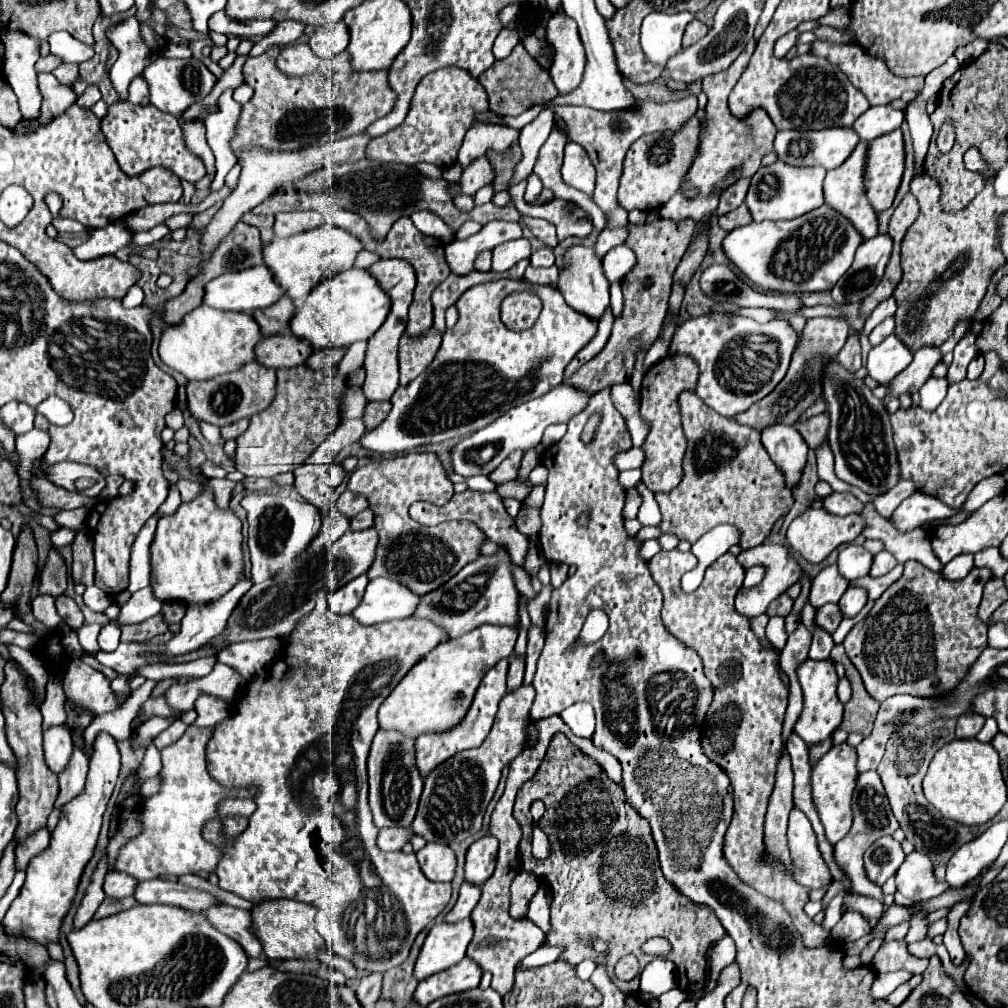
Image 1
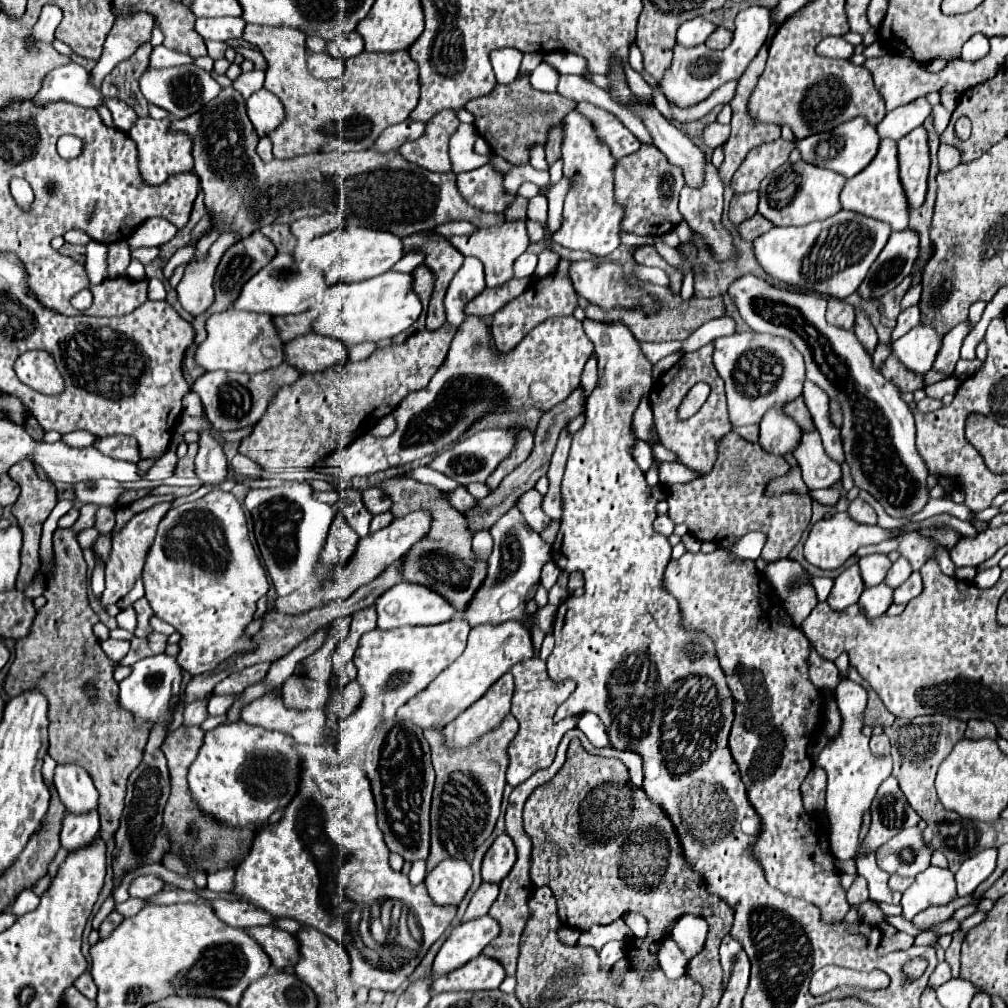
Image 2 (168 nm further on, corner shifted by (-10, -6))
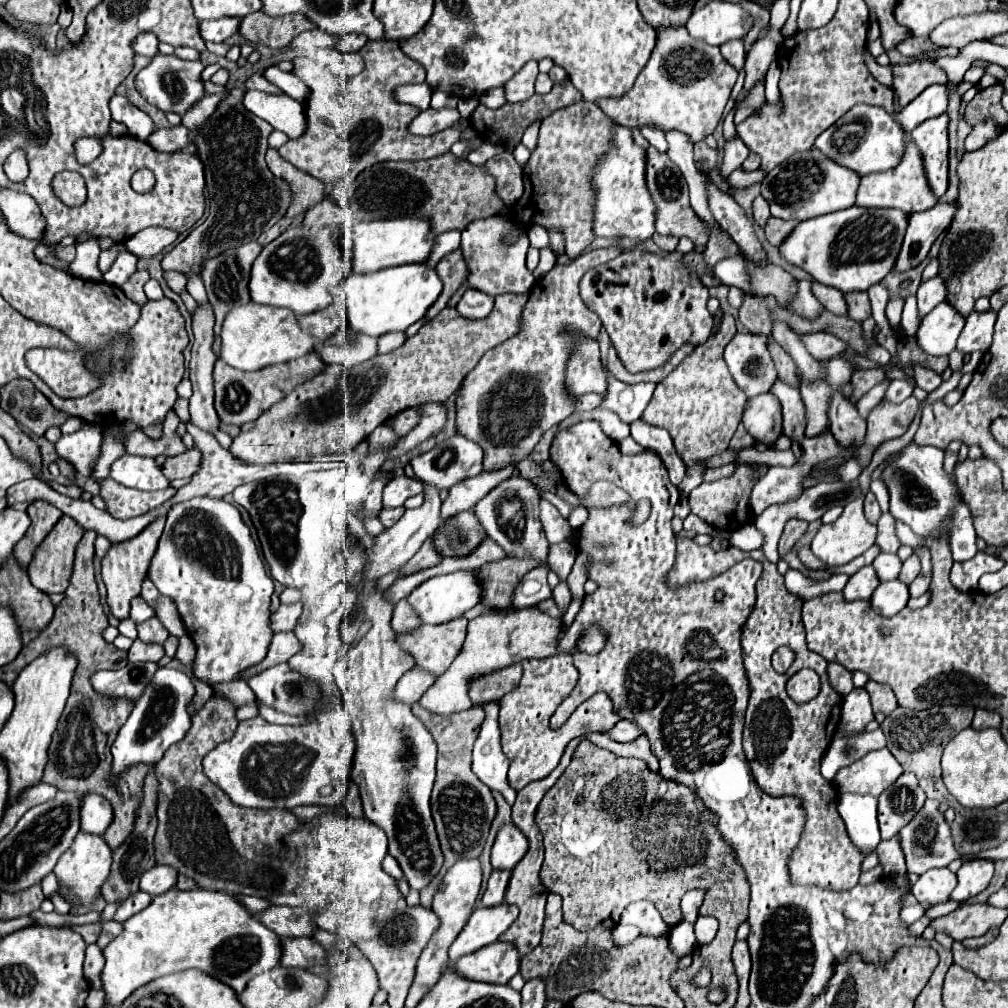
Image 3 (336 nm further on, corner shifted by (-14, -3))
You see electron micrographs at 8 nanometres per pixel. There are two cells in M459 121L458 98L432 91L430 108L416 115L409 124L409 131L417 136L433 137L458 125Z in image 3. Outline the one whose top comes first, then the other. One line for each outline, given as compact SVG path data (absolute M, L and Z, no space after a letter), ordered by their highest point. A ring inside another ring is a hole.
M432 91L430 107L440 109L444 107L458 107L458 98L445 95L445 93Z
M430 107L418 113L409 124L409 131L417 136L433 137L438 132L451 129L459 124L460 112L458 107L434 109Z

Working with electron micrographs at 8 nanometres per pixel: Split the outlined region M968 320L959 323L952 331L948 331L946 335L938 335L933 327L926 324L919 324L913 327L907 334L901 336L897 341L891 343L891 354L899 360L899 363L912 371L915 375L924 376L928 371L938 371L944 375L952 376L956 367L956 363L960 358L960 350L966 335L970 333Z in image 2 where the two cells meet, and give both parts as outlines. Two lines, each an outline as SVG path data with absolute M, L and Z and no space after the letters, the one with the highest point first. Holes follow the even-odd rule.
M965 320L964 323L959 323L952 331L948 331L943 336L941 347L934 359L932 371L938 371L947 376L954 374L955 364L960 358L961 346L970 330L968 320Z
M919 324L891 343L890 356L895 356L908 371L924 376L932 370L942 340L943 336L938 335L933 327Z

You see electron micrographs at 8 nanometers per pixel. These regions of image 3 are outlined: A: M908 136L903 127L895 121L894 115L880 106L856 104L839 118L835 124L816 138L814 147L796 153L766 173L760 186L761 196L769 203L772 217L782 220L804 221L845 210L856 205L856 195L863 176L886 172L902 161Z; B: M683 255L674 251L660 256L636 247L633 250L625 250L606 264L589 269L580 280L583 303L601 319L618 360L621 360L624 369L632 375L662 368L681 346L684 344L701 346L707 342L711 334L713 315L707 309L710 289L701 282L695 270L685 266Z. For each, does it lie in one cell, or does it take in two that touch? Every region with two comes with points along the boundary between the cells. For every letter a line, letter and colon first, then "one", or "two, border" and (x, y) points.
A: two, border (813, 147), (816, 147), (823, 154), (841, 165), (853, 169), (861, 177)
B: one

